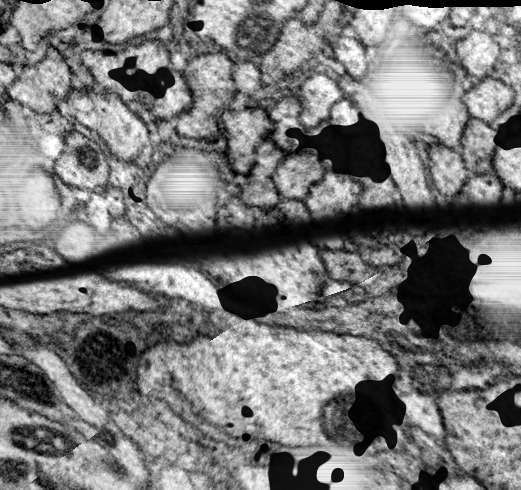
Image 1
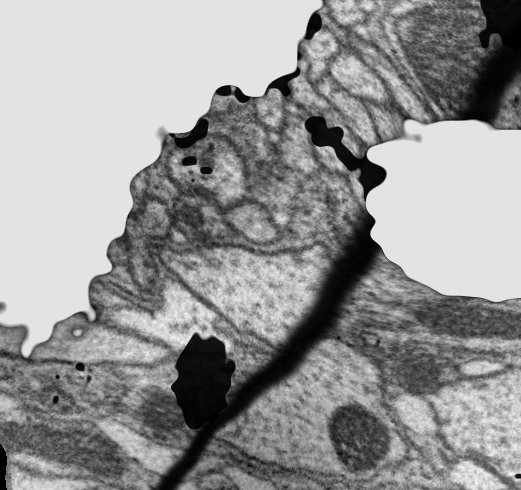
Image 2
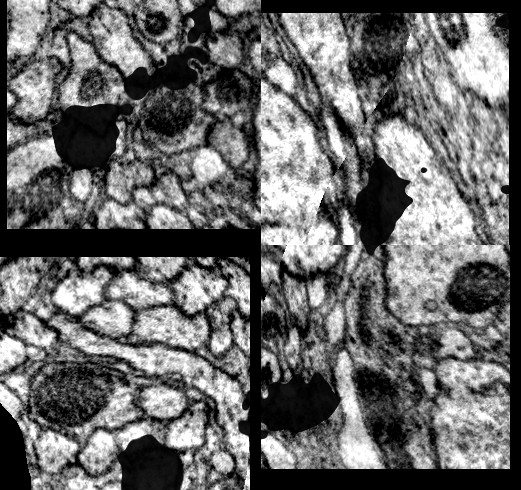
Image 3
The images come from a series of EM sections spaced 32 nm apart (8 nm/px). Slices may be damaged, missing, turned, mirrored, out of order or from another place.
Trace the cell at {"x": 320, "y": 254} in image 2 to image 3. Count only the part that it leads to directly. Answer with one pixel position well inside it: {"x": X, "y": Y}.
{"x": 292, "y": 204}

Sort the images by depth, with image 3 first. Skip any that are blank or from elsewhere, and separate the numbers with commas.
3, 1, 2

